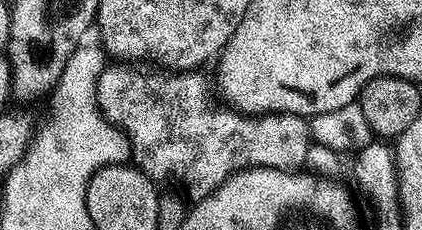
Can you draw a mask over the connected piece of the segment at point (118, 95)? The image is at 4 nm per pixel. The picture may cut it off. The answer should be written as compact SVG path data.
M109 63L99 75L97 102L101 114L117 126L129 140L131 161L134 166L161 183L164 177L173 176L185 184L187 192L198 202L211 194L233 173L241 169L287 169L296 170L309 153L311 138L306 118L293 113L262 113L244 115L230 108L216 109L209 102L209 91L197 71L149 71L140 73L140 68L130 64Z

